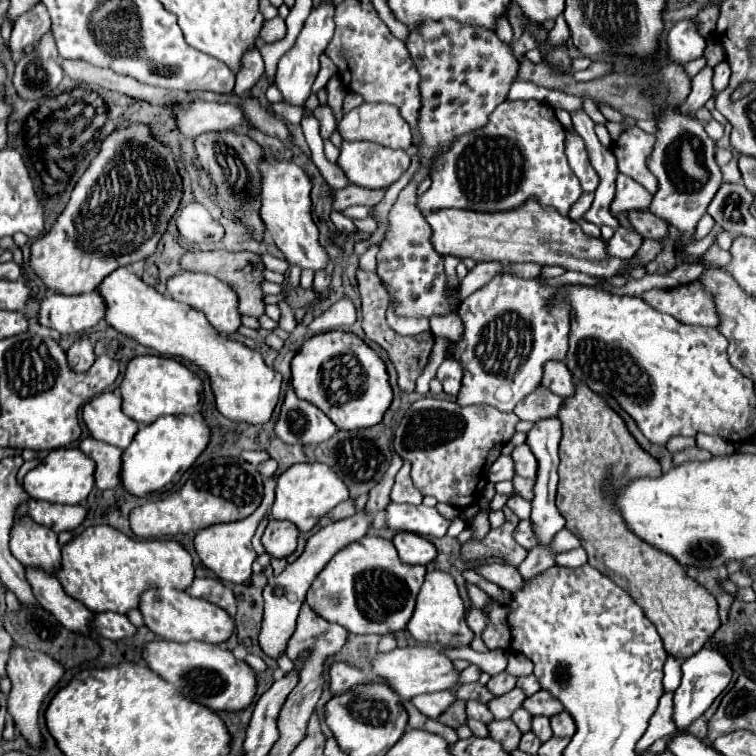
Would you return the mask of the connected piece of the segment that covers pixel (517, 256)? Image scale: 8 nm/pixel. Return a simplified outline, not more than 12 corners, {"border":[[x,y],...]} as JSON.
{"border":[[428,212],[442,256],[538,262],[596,278],[624,262],[576,220],[510,212]]}

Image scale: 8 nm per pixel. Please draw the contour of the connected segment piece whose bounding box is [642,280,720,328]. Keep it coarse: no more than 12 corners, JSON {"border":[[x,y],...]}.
{"border":[[700,280],[644,292],[654,310],[684,324],[720,324]]}

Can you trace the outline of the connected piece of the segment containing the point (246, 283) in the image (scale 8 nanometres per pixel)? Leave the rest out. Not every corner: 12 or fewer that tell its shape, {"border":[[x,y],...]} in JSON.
{"border":[[188,252],[180,266],[226,280],[240,312],[260,318],[262,258],[252,252]]}

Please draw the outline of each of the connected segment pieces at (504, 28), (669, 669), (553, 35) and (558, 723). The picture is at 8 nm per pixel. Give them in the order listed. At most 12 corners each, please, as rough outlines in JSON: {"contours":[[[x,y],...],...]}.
{"contours":[[[505,14],[498,18],[495,33],[507,44],[513,30]],[[668,656],[664,666],[664,692],[680,684],[680,664]],[[560,14],[550,30],[550,44],[564,44],[570,36]],[[568,712],[550,718],[554,736],[570,738],[576,732]]]}

